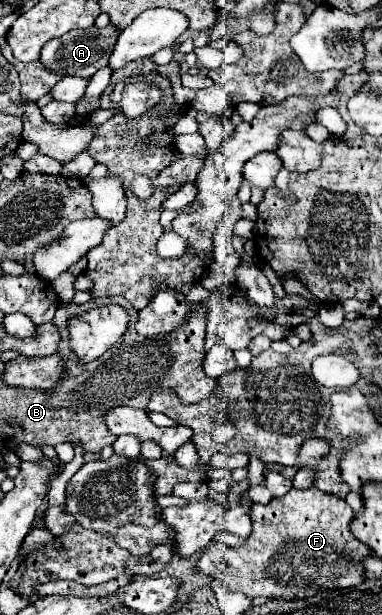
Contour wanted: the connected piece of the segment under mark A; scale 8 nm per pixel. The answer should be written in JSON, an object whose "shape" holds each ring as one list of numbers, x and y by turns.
{"shape":[[109,23,107,27,99,29,95,25,91,25,91,29,77,29,77,31,69,31,63,37,49,41,41,53,41,61,47,65,47,69,55,69,57,73,63,75,79,75,79,77,93,77,95,71,99,71,101,67,105,67,109,63,109,57,113,53,113,47,117,43,119,37,119,29]]}

